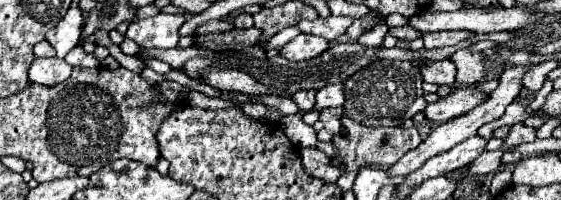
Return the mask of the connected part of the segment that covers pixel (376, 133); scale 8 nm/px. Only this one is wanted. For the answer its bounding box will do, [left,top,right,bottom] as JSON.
[320,107,422,171]

